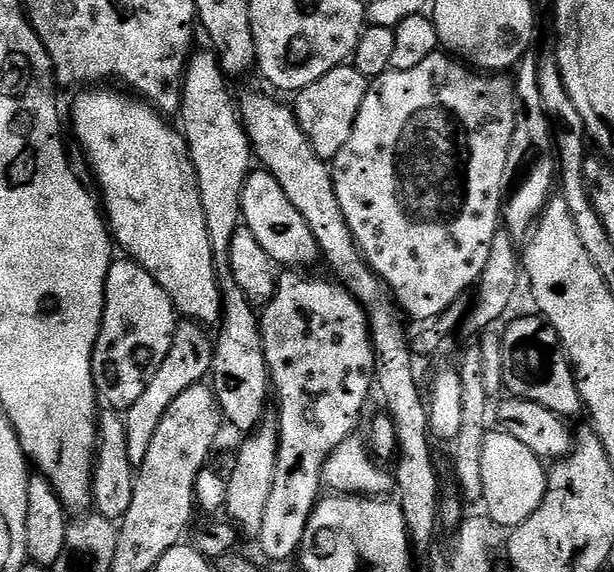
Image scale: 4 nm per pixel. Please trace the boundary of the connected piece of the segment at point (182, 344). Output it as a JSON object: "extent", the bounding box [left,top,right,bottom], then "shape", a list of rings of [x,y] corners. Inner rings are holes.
{"extent":[123,322,214,469],"shape":[[[195,322],[177,323],[173,332],[173,344],[156,376],[150,378],[149,385],[146,386],[145,393],[140,395],[138,402],[123,413],[126,426],[126,450],[130,454],[133,469],[142,466],[146,458],[146,450],[150,450],[150,441],[158,431],[158,422],[162,422],[166,410],[170,410],[174,398],[190,390],[190,386],[201,383],[211,373],[214,340],[211,335],[207,336],[204,332],[207,331]]]}

